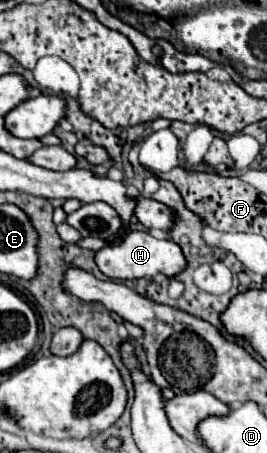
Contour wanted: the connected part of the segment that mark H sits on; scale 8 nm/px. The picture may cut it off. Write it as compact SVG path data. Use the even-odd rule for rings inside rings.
M131 232L119 246L107 246L99 250L95 254L95 262L105 276L119 280L137 280L137 278L153 280L157 274L171 278L187 268L187 260L173 240L157 240L149 232Z

